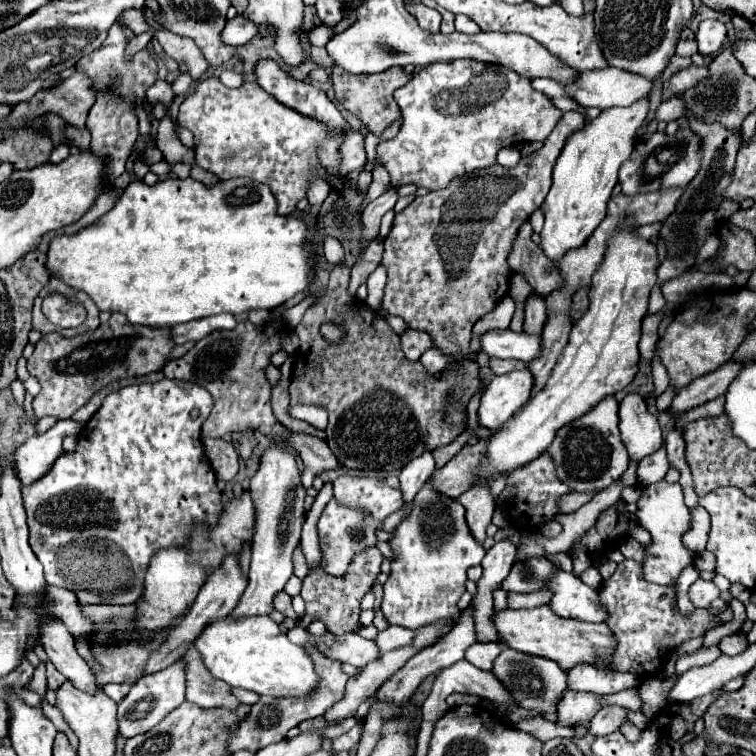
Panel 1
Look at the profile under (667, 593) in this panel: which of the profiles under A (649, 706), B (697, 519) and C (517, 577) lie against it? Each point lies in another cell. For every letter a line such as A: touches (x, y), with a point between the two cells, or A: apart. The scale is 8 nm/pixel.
A: touches (649, 678)
B: apart
C: touches (601, 605)

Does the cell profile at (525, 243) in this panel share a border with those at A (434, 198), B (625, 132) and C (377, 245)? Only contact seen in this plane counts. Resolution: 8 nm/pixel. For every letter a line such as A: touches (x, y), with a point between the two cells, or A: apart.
A: touches (511, 245)
B: touches (544, 253)
C: apart

